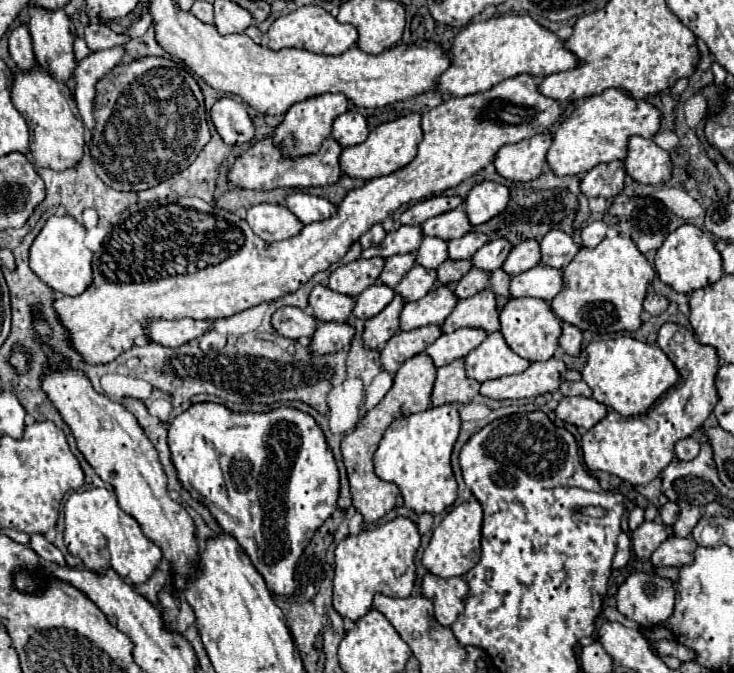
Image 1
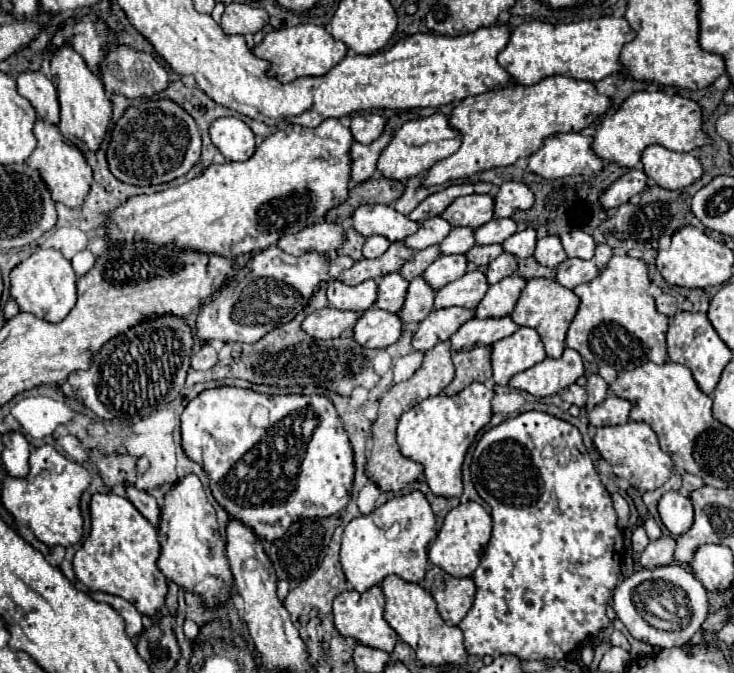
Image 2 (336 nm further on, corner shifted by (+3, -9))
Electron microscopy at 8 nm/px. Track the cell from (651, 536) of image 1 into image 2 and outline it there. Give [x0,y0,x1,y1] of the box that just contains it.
[639,537,675,567]

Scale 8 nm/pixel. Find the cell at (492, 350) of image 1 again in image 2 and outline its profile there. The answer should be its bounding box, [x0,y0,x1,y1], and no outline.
[491,327,545,385]

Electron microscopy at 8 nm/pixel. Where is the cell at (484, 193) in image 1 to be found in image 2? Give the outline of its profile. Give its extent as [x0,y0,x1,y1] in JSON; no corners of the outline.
[495,183,533,219]

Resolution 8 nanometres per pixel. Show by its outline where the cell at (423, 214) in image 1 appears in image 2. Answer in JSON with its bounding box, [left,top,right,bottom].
[409,183,493,221]

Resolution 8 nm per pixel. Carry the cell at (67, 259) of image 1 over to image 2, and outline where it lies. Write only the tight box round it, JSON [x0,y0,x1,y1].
[11,249,77,321]

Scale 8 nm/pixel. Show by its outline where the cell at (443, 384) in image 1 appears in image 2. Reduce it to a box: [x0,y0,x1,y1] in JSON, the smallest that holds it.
[443,347,491,397]

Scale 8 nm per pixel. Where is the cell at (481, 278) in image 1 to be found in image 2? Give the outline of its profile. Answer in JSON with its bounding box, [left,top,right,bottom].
[485,253,517,285]

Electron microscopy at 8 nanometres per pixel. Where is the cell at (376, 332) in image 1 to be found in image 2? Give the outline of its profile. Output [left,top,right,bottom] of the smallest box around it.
[399,277,435,325]

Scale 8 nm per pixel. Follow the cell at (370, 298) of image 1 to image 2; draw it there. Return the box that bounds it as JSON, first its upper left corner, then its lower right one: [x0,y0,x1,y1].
[375,273,409,313]

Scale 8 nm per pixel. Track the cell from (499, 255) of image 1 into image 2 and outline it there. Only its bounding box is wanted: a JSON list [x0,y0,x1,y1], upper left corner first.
[503,229,535,259]

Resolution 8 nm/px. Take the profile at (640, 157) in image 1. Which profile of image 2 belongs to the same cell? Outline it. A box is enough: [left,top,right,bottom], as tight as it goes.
[641,145,703,189]

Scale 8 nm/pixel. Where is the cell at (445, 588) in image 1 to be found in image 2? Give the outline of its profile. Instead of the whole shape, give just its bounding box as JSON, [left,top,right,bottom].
[421,567,475,625]

